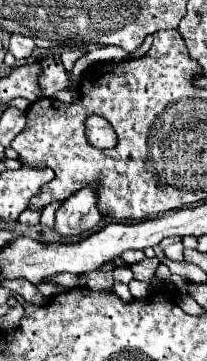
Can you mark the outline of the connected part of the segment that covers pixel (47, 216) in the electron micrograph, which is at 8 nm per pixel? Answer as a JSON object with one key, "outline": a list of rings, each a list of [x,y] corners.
{"outline":[[[52,202],[47,205],[42,211],[40,223],[49,228],[53,228],[55,224],[55,214],[59,206],[61,206],[61,202]]]}

